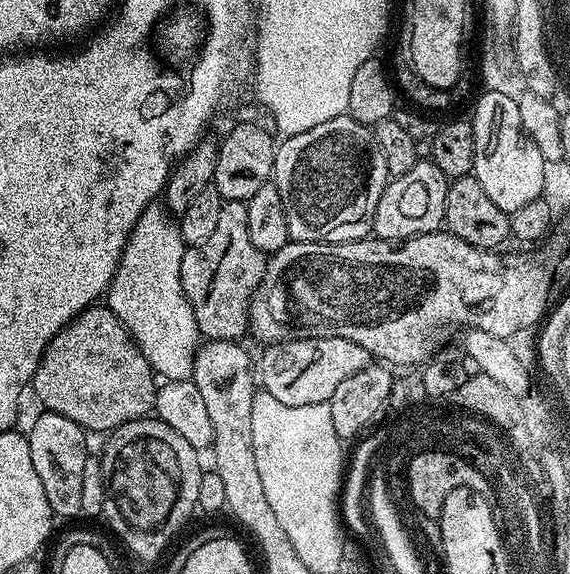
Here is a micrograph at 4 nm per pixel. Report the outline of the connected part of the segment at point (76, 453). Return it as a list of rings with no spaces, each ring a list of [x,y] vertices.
[[[43,410],[35,418],[31,430],[26,431],[29,440],[29,452],[33,455],[33,469],[41,479],[41,485],[45,488],[45,500],[49,500],[49,508],[56,519],[75,518],[83,514],[81,508],[81,476],[85,472],[85,460],[89,457],[87,450],[87,438],[82,426],[78,426],[69,416],[61,416],[52,410]]]

